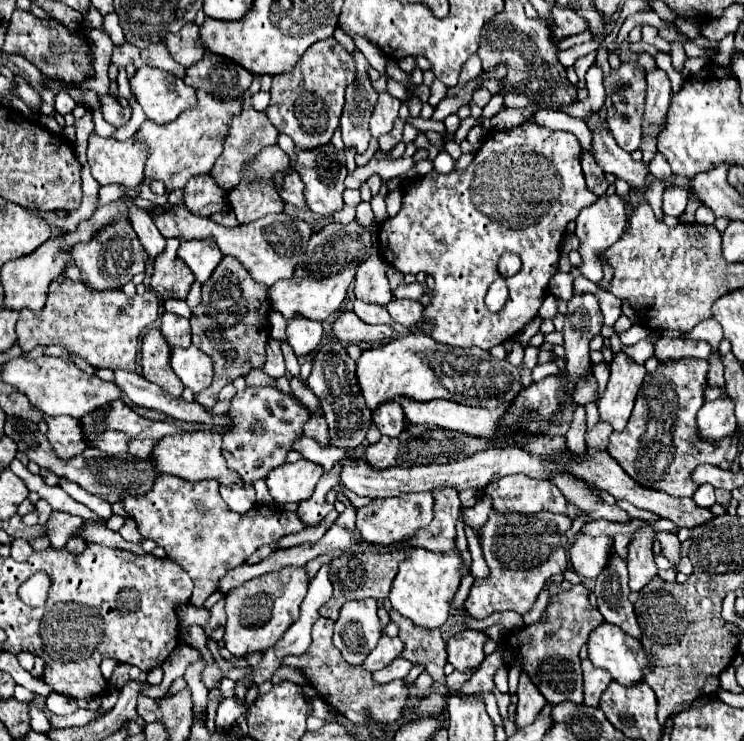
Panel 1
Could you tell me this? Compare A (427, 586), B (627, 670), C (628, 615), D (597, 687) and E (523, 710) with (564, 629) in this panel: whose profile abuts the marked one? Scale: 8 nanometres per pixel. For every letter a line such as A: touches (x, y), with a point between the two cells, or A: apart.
A: apart
B: touches (592, 630)
C: touches (600, 613)
D: touches (582, 682)
E: touches (535, 687)

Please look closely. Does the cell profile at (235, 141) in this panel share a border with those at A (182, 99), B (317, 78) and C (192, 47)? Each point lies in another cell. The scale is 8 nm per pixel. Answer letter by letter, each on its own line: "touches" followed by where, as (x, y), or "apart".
A: apart
B: touches (271, 122)
C: apart

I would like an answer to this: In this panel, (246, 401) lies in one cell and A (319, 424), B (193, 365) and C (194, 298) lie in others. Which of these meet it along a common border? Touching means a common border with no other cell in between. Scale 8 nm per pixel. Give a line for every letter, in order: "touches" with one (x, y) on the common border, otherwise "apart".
A: touches (304, 424)
B: apart
C: apart

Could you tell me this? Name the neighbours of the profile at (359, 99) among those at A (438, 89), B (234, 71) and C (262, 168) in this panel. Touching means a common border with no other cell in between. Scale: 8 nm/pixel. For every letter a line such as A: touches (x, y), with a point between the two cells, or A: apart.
A: apart
B: apart
C: apart

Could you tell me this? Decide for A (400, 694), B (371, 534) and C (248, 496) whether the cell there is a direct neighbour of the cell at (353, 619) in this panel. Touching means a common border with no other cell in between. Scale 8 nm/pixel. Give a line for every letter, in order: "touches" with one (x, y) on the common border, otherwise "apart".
A: touches (338, 649)
B: apart
C: apart

